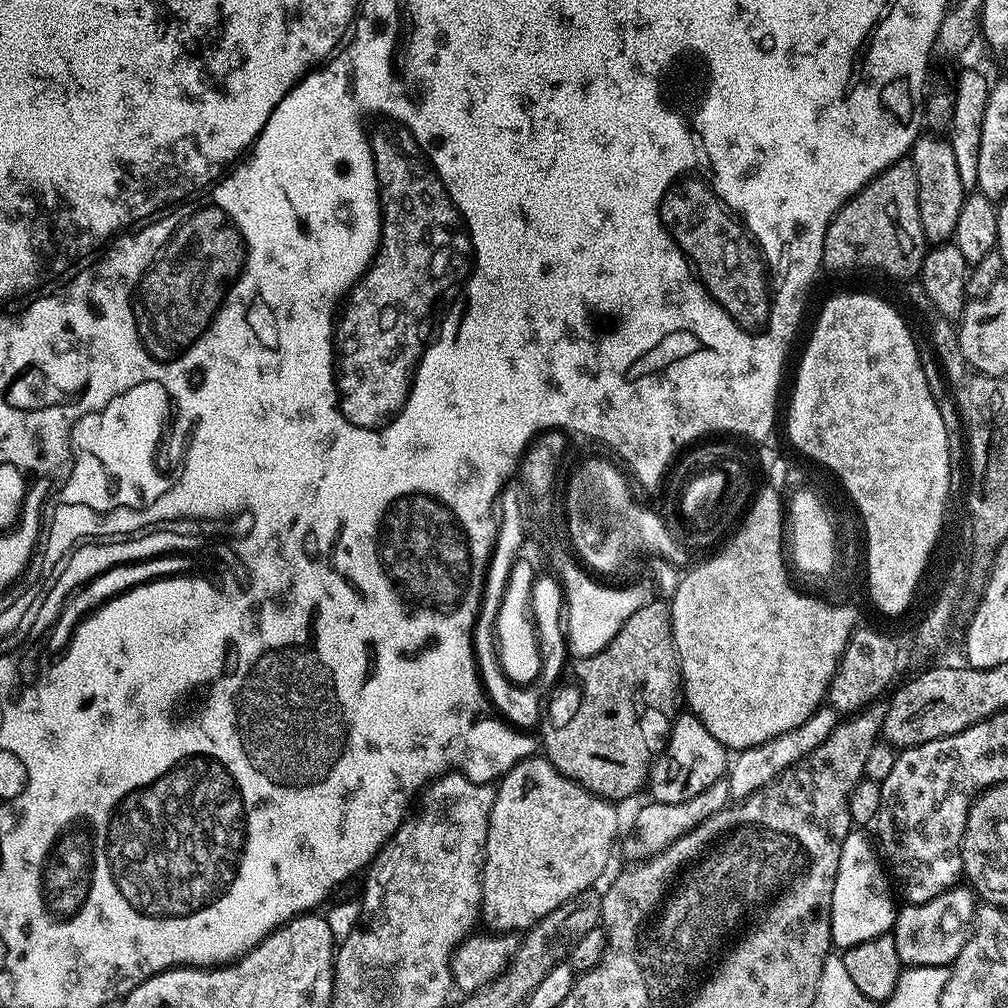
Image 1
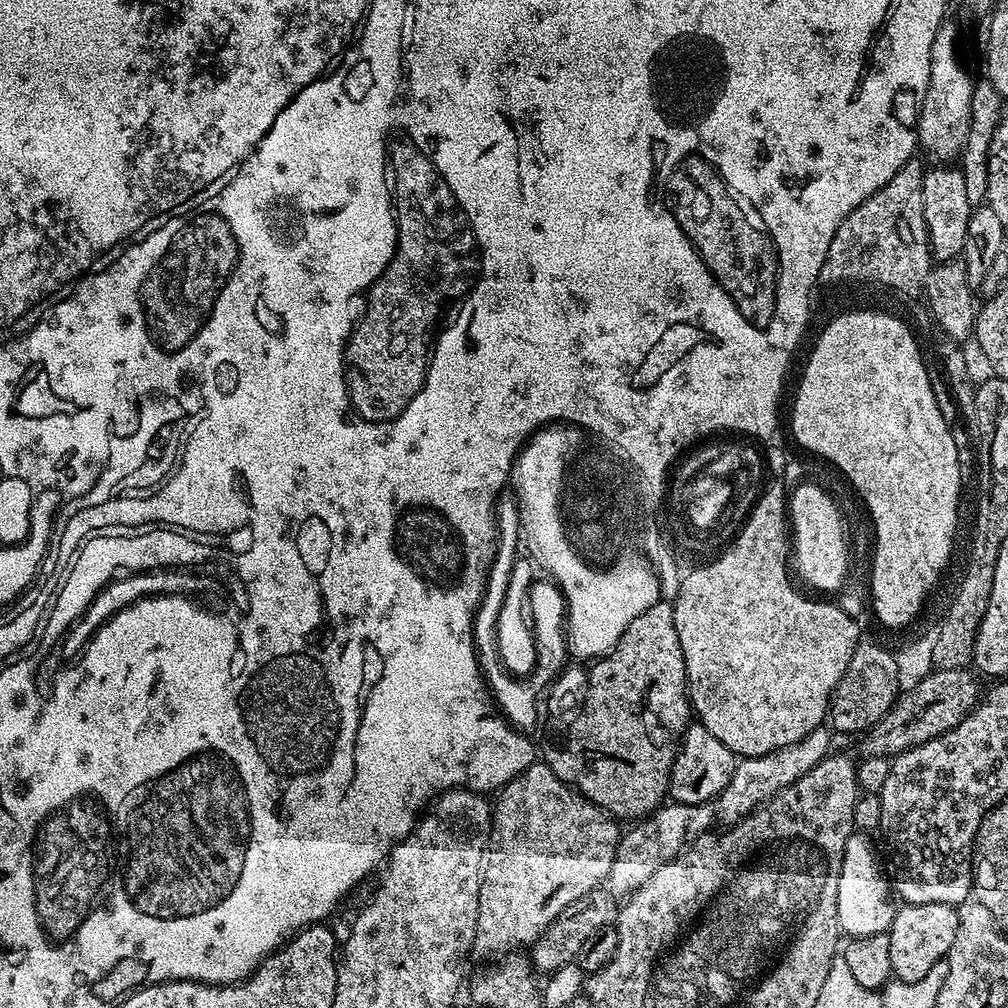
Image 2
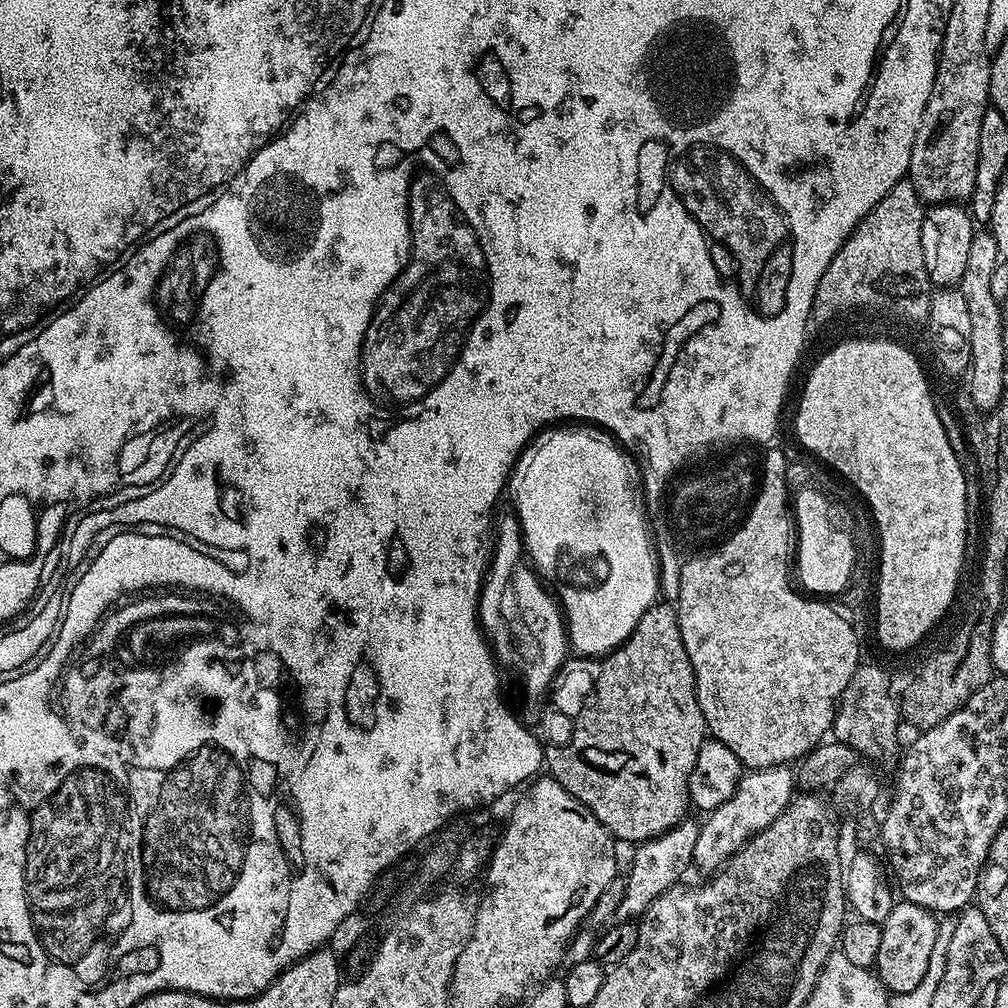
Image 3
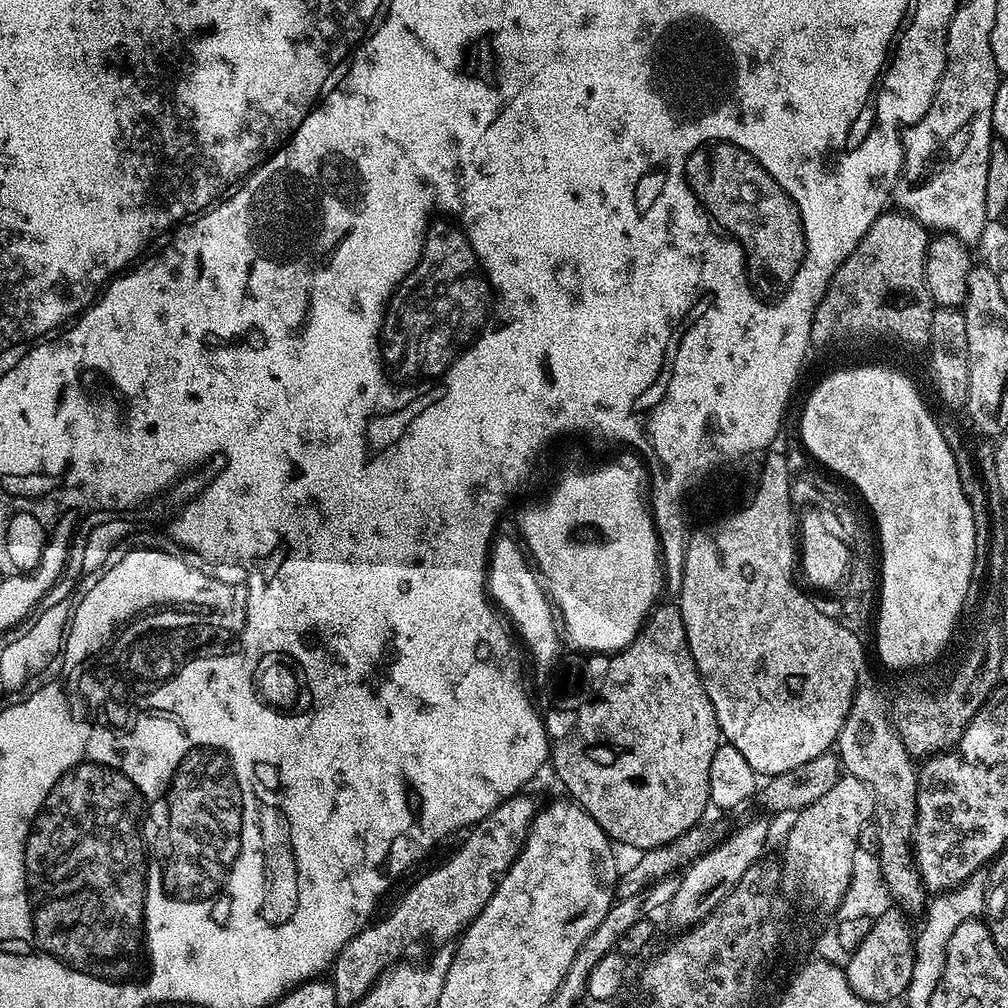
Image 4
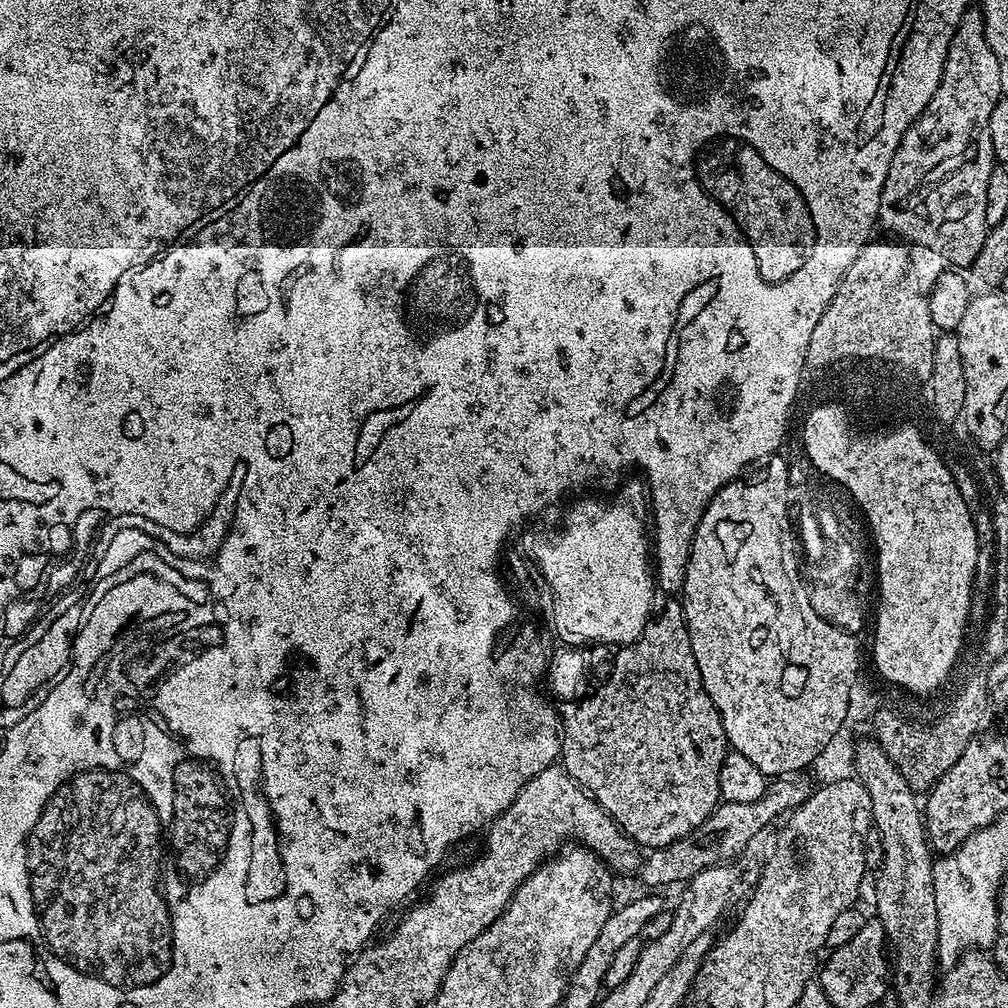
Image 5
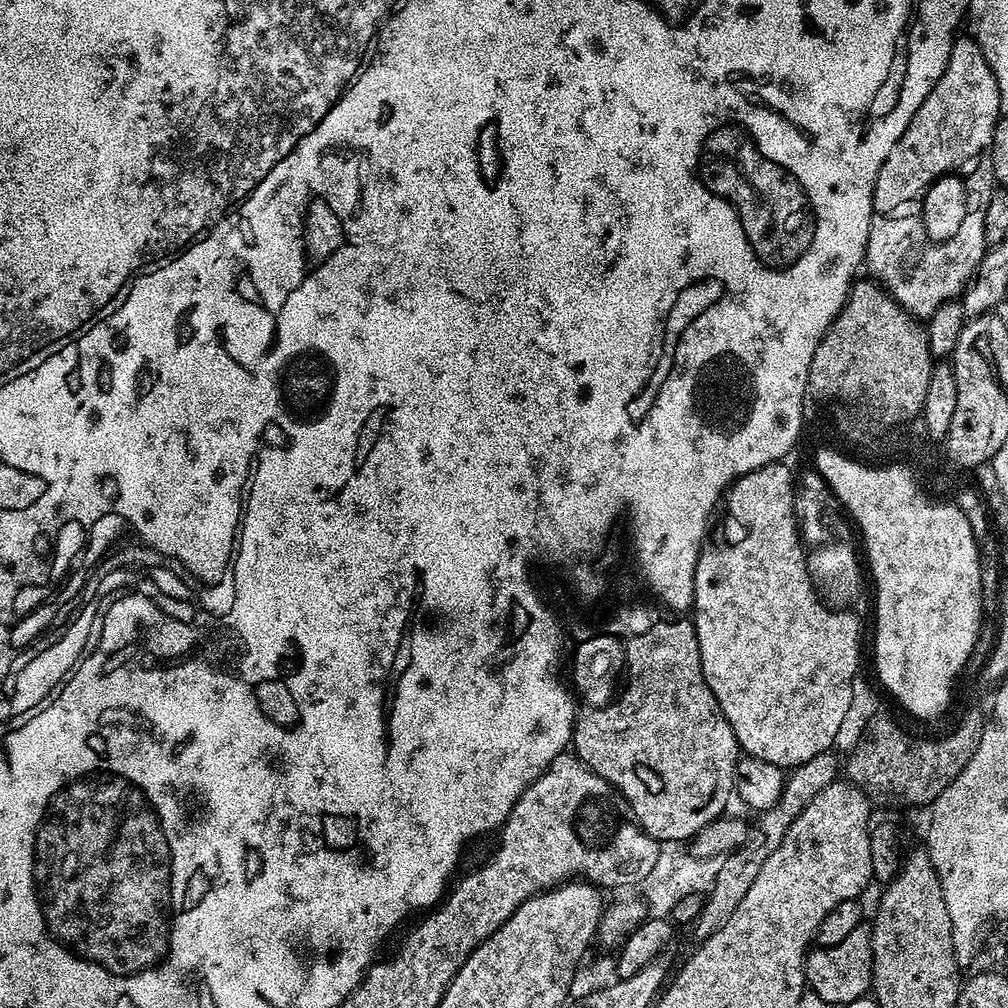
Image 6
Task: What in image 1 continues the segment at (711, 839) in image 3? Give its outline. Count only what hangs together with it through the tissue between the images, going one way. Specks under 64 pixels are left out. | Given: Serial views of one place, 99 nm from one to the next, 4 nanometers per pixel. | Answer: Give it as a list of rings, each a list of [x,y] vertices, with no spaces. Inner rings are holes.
[[[821,706],[810,714],[810,718],[806,718],[806,722],[802,722],[802,726],[794,730],[786,730],[786,734],[778,734],[778,738],[770,738],[770,742],[762,742],[753,748],[739,749],[726,772],[728,789],[732,797],[743,798],[749,796],[751,792],[762,790],[762,786],[781,776],[786,769],[791,768],[806,754],[810,754],[810,750],[818,750],[818,746],[822,746],[822,742],[826,742],[826,738],[834,734],[837,723],[836,709],[831,706]]]

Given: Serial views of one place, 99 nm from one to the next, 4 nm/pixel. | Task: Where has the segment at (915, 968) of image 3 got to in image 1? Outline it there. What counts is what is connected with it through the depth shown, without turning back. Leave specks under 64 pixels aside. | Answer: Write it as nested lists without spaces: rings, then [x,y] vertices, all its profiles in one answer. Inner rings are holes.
[[[957,886],[925,904],[908,904],[896,914],[894,935],[901,965],[939,968],[951,965],[967,942],[978,916],[978,900],[971,887]]]

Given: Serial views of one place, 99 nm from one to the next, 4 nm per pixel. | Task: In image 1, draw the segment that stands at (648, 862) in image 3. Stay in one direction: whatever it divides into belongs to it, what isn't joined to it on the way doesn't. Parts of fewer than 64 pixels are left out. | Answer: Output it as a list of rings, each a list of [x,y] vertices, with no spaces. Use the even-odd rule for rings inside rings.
[[[721,778],[712,786],[706,786],[702,794],[694,794],[694,798],[684,798],[682,802],[647,802],[648,804],[637,810],[636,817],[632,820],[632,833],[624,840],[624,852],[629,856],[627,859],[635,862],[662,851],[682,834],[706,822],[706,818],[710,818],[715,812],[721,812],[728,807],[732,799],[727,779]]]

